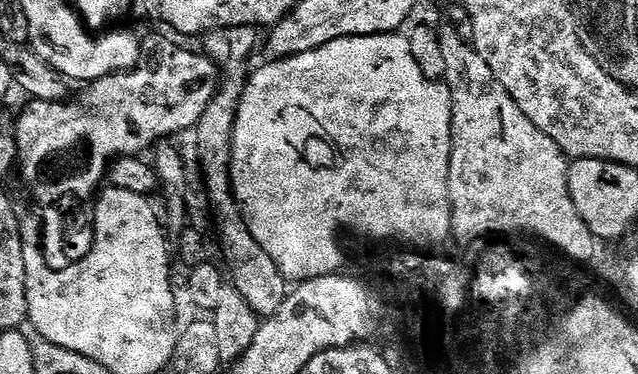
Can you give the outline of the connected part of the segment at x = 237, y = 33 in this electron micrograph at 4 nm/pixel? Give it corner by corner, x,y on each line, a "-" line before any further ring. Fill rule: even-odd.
231,26
230,28
209,30
207,34
203,35
203,53
207,54
220,69
220,89
212,97
210,104
206,104
206,112
202,112
198,124
194,127
194,135
196,134
196,150
200,153
200,170
204,173
204,186
208,189
209,200
212,201
212,214
216,217
216,230
220,233
220,246
224,249
224,262
228,265
228,268
226,267
227,277
230,279
230,284
238,292
242,292
242,300
246,300
246,304
250,304
250,308
257,316
265,319
274,312
278,312
278,308
282,308
282,304
289,296
290,286
282,276
282,272
278,272
278,264
274,264
274,260
270,260
270,256
266,256
262,244
258,244
258,240
254,240
254,236
250,236
250,228
246,224
240,203
236,200
236,193
232,191
232,137
234,136
236,113
244,95
244,86
248,83
250,73
248,61
251,60
252,53
258,50
256,34
258,34
258,30
255,26

